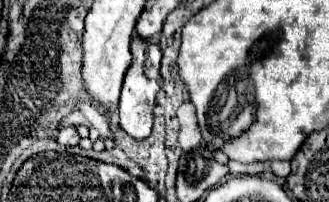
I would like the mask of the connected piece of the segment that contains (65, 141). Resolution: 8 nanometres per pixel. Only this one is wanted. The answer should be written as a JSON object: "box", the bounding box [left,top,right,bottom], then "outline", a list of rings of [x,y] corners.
{"box":[56,127,80,145],"outline":[[[64,127],[64,129],[60,129],[56,141],[58,141],[60,145],[78,145],[80,135],[78,135],[76,127]]]}

